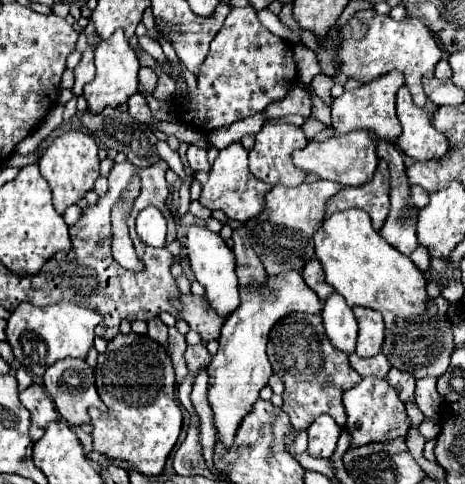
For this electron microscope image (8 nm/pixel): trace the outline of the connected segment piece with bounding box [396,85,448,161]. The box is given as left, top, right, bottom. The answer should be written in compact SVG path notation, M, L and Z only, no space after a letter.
M404 85L398 89L396 111L402 123L402 133L396 145L408 157L418 159L418 161L428 161L428 159L438 159L448 151L446 135L434 129L430 115L422 107L414 105Z

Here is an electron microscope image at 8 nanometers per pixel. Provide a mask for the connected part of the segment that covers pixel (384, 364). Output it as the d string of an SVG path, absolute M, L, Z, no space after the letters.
M380 351L378 355L374 355L374 357L368 357L368 359L358 357L356 353L350 353L350 355L348 355L348 359L350 359L352 369L354 369L354 371L358 371L362 377L366 377L366 375L386 377L386 373L390 371L390 363L386 361L386 355L384 355L382 351Z

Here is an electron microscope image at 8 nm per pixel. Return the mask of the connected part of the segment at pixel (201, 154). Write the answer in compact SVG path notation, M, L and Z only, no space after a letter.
M190 145L186 157L188 157L188 163L194 171L208 171L210 169L210 165L206 161L206 149L202 149L198 145Z

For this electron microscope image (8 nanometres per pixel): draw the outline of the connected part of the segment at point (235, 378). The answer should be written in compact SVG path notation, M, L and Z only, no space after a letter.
M286 271L276 277L268 275L266 285L240 285L240 305L226 317L222 335L218 339L220 349L208 365L208 401L214 411L218 435L226 447L232 445L242 417L252 409L260 389L268 385L268 377L272 375L272 365L266 355L266 343L274 323L294 311L320 313L322 305L324 303L318 299L318 295L314 295L314 291L306 287L300 271Z

